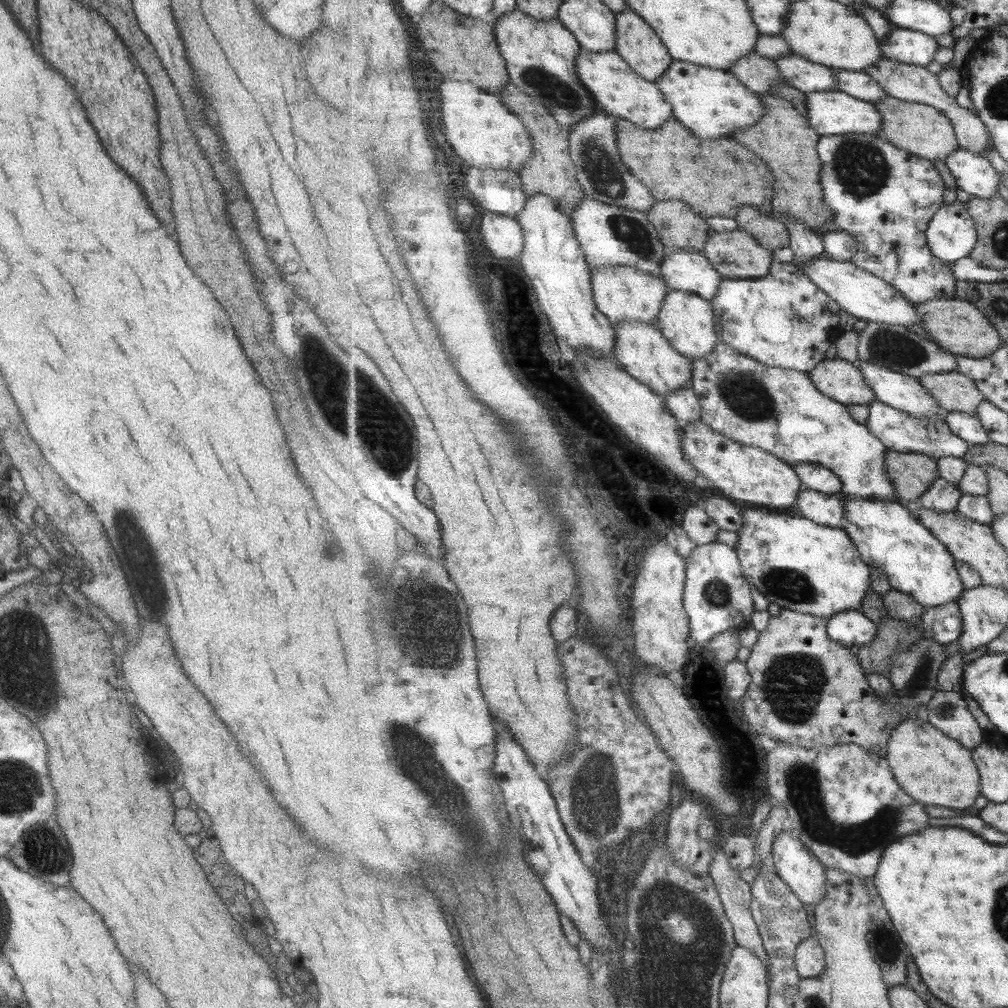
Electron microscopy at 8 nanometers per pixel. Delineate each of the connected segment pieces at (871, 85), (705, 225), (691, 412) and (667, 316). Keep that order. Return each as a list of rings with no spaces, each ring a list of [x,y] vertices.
[[[837,69],[834,73],[837,79],[836,88],[854,95],[855,98],[874,103],[877,99],[887,95],[883,87],[865,71]]]
[[[679,200],[655,202],[647,216],[669,249],[689,247],[702,251],[717,233],[706,219],[691,212],[691,208]]]
[[[692,383],[667,393],[665,397],[668,410],[676,416],[682,426],[702,418],[702,404]]]
[[[670,290],[658,314],[657,326],[681,354],[695,360],[710,355],[720,342],[715,317],[712,301],[680,290]]]

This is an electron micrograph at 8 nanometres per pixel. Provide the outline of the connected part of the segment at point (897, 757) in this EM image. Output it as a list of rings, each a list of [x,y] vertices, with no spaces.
[[[903,720],[892,733],[886,758],[891,762],[891,768],[895,770],[903,790],[923,804],[965,810],[975,804],[982,792],[982,778],[977,764],[971,758],[971,750],[945,736],[928,720]]]

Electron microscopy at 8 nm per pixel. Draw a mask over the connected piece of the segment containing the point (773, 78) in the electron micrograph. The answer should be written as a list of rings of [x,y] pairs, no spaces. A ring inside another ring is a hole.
[[[755,51],[737,60],[730,71],[756,93],[770,92],[773,85],[785,79],[774,59],[760,56]]]

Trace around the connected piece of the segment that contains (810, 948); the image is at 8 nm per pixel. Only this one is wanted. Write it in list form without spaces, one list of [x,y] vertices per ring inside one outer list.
[[[815,935],[801,942],[795,958],[797,972],[803,980],[815,980],[827,968],[826,952]]]

